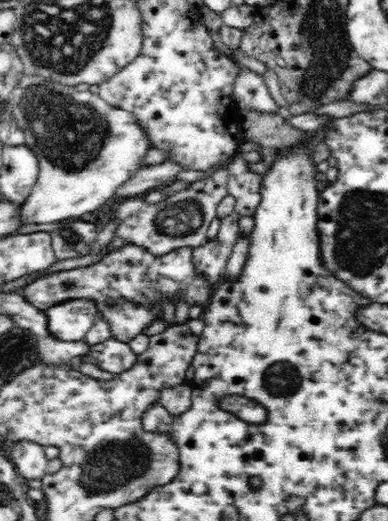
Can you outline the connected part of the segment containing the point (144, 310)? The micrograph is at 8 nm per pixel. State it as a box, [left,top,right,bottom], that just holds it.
[22,241,213,342]

